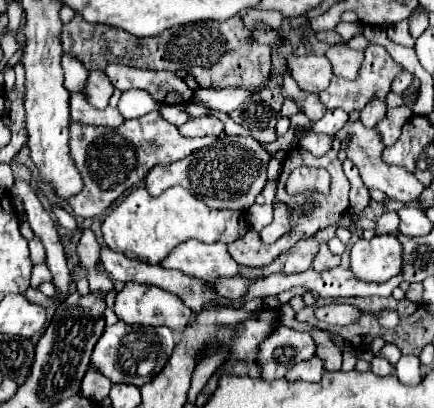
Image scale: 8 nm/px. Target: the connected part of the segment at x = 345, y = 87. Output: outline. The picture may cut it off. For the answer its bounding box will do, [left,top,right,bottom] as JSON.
[320,44,402,112]

